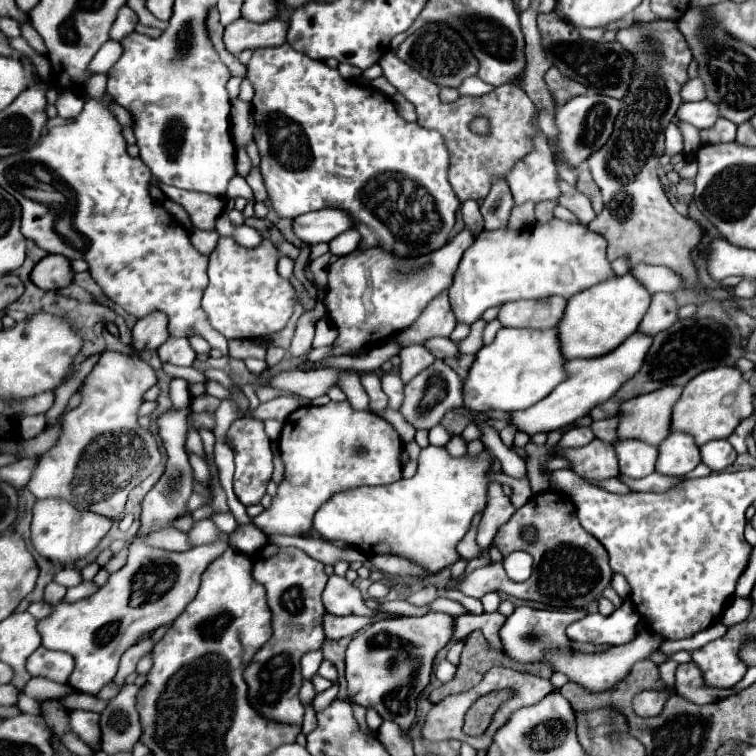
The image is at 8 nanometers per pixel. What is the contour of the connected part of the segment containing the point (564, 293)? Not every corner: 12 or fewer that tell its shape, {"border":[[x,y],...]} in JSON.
{"border":[[554,217],[482,231],[450,287],[456,319],[570,299],[616,277],[604,237]]}

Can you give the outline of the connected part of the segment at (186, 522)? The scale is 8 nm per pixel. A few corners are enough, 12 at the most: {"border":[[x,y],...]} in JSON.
{"border":[[185,513],[173,520],[169,528],[174,527],[187,533],[194,520],[191,514]]}

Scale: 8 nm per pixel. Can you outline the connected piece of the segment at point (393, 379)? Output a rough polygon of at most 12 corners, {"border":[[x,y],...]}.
{"border":[[396,373],[382,375],[388,407],[398,411],[404,401],[402,381]]}

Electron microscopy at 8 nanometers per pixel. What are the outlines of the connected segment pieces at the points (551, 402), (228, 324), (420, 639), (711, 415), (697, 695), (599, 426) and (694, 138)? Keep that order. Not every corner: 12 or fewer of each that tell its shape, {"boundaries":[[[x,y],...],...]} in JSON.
{"boundaries":[[[650,335],[566,361],[566,379],[510,425],[526,435],[570,425],[638,373]],[[220,237],[204,313],[226,339],[280,331],[294,287],[278,249]],[[454,617],[376,621],[346,649],[348,699],[408,731]],[[734,367],[696,375],[670,431],[696,445],[726,439],[752,415],[752,387]],[[694,663],[676,671],[676,693],[692,703],[714,703],[728,689],[706,687]],[[618,417],[592,421],[590,429],[606,443],[616,441]],[[678,123],[683,136],[683,152],[690,157],[700,149],[699,130]]]}

